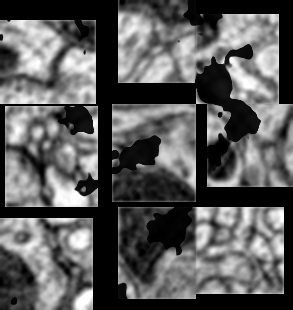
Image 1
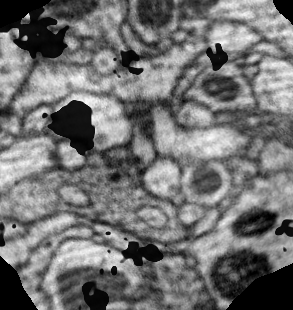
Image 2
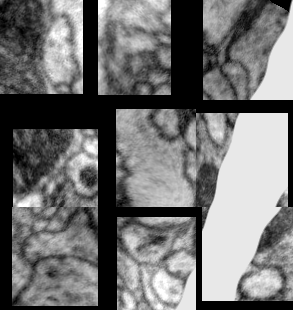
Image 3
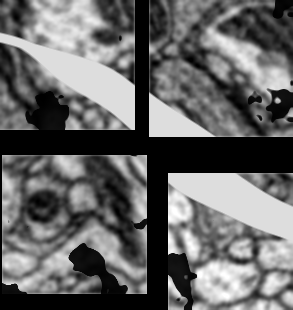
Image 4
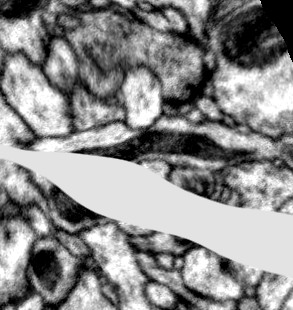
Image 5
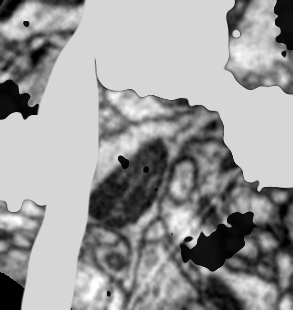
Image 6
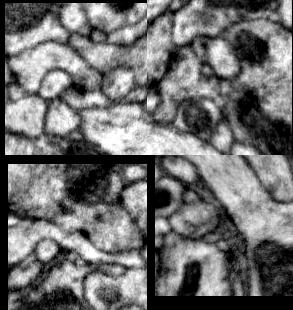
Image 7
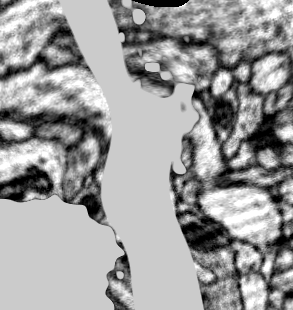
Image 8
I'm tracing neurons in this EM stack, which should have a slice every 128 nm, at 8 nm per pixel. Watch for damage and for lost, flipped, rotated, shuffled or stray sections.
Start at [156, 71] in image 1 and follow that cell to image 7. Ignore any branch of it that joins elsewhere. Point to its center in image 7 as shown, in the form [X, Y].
[224, 134]

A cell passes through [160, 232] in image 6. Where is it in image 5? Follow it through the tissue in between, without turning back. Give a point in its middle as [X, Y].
[75, 246]

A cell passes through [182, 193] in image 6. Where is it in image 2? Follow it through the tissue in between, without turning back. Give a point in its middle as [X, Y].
[191, 114]

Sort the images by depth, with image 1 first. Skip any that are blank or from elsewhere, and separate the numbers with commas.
1, 3, 7, 8, 2, 4, 5, 6

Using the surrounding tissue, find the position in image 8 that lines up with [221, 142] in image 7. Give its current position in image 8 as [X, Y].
[214, 100]

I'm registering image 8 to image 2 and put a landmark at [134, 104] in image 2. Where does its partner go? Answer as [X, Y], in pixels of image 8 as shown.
[240, 188]

